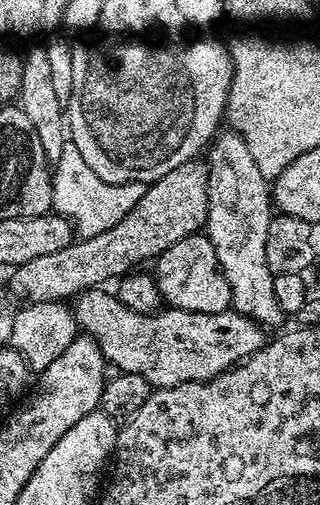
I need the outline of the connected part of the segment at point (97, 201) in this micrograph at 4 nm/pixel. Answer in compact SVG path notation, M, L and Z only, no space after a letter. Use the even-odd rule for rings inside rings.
M75 145L65 147L57 166L52 186L53 208L71 219L81 236L105 233L122 221L144 195L146 187L143 183L108 184L100 176L99 170L88 164L87 157Z

